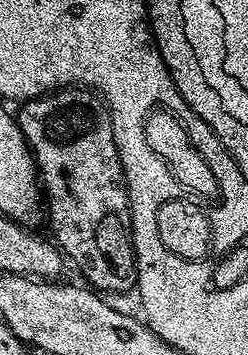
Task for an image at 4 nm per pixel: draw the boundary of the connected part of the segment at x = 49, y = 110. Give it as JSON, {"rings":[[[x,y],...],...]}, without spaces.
{"rings":[[[58,88],[53,92],[55,94],[46,94],[43,98],[24,103],[22,111],[16,114],[20,132],[38,164],[44,206],[48,218],[50,214],[50,230],[54,233],[53,241],[69,261],[71,258],[82,269],[83,276],[87,278],[85,281],[95,291],[107,295],[133,291],[138,281],[138,265],[134,259],[130,201],[120,156],[116,152],[116,140],[112,136],[110,109],[89,88]]]}

